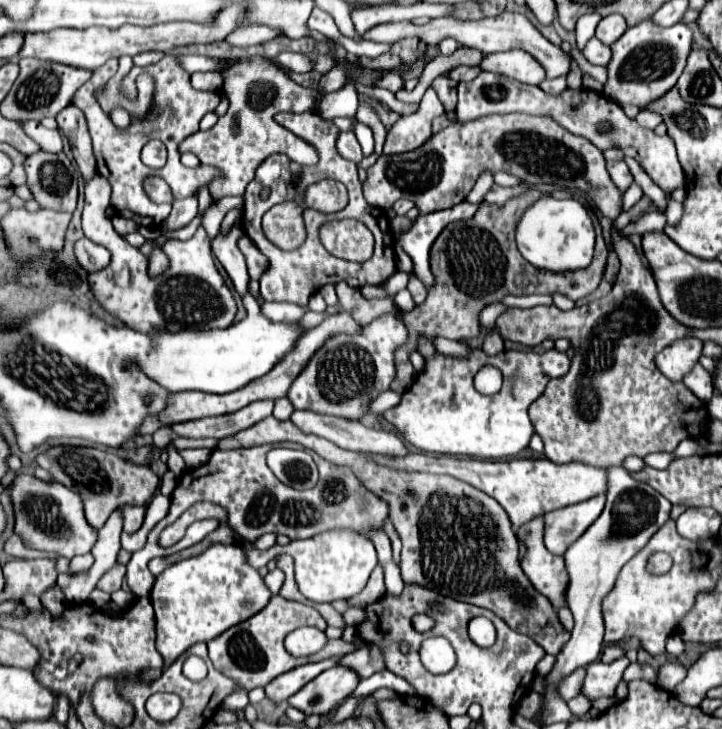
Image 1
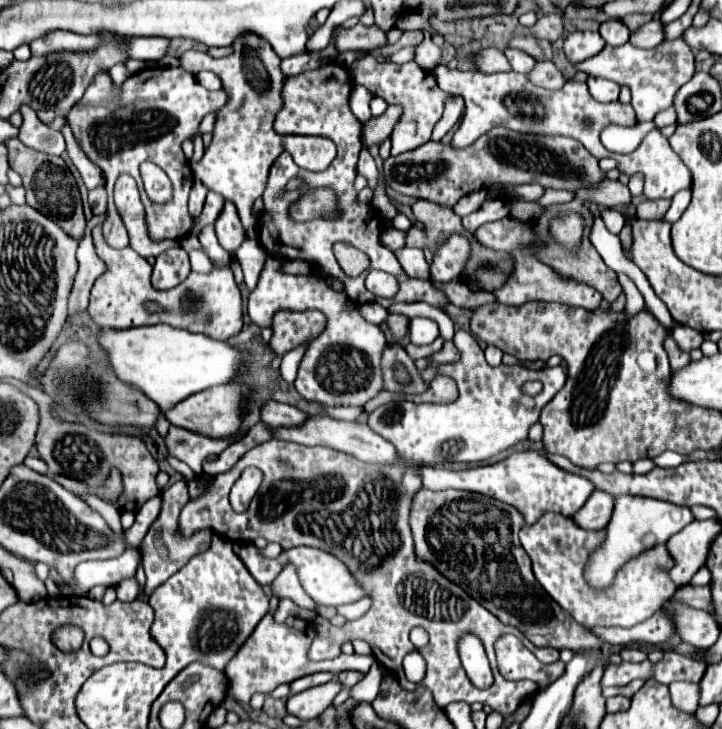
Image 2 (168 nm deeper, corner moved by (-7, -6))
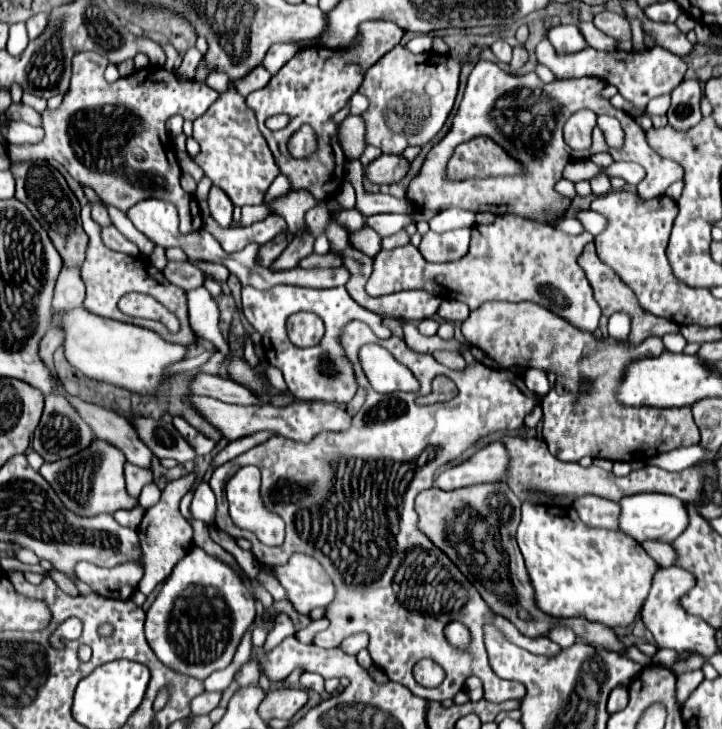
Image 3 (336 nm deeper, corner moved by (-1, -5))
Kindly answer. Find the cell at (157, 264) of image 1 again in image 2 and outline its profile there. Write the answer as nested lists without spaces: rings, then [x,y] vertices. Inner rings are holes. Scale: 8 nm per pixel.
[[[182,247],[168,249],[156,257],[154,271],[152,271],[152,287],[162,291],[162,289],[172,289],[180,285],[190,273],[190,261],[188,253]]]

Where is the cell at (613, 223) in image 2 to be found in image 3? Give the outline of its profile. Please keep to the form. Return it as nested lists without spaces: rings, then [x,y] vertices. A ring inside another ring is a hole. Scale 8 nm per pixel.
[[[580,210],[580,212],[576,214],[576,218],[578,218],[580,224],[584,226],[584,230],[590,232],[590,234],[594,234],[594,236],[598,236],[598,234],[602,232],[602,228],[606,228],[606,220],[604,220],[604,216],[598,214],[598,212]]]

